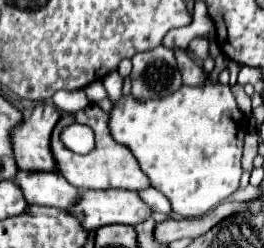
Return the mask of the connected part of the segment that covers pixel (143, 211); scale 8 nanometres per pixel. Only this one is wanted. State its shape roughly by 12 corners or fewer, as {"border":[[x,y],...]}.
{"border":[[81,190],[69,210],[87,232],[139,224],[151,208],[131,190]]}

